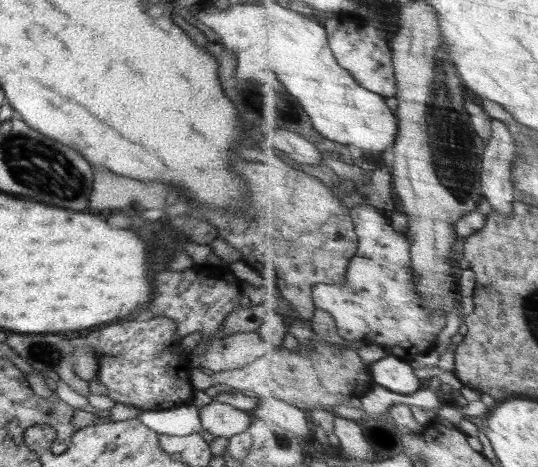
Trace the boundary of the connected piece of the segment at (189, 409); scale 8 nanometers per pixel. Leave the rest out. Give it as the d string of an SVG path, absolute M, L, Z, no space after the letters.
M189 404L171 409L141 411L138 419L150 430L168 436L188 436L203 431L199 408Z

